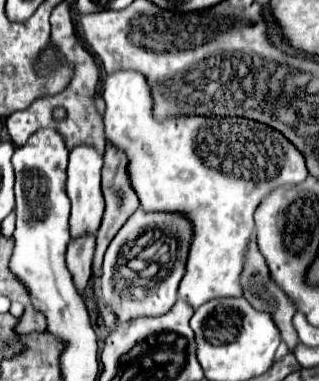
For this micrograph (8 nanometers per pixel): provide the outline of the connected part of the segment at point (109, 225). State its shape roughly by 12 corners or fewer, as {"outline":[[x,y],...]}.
{"outline":[[106,145],[102,193],[106,211],[96,233],[94,281],[102,257],[140,207],[126,153]]}

